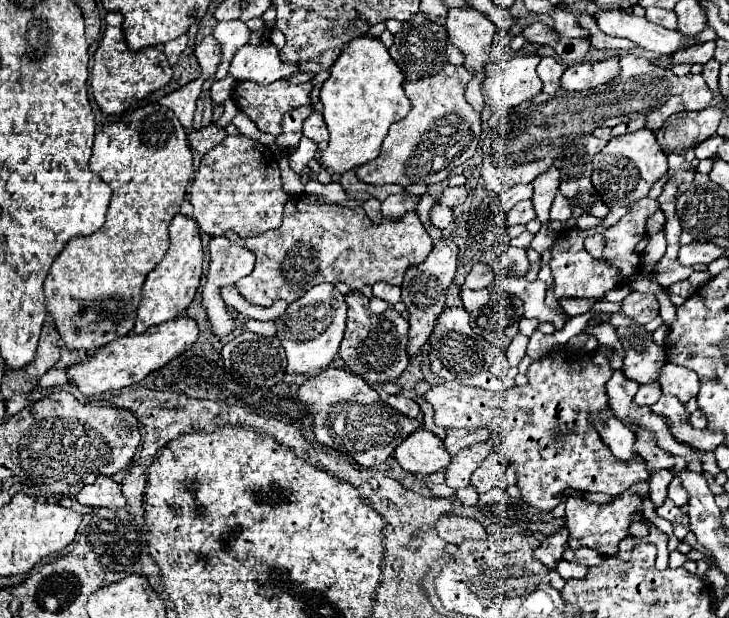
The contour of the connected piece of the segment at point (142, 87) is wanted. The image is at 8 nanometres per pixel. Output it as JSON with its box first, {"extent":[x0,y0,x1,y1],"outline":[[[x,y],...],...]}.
{"extent":[91,13,171,115],"outline":[[[107,13],[105,21],[107,21],[107,27],[99,43],[99,49],[95,51],[95,57],[93,57],[91,93],[101,113],[121,115],[139,99],[167,85],[171,79],[171,65],[159,47],[145,47],[139,51],[127,49],[125,39],[121,35],[121,21],[123,21],[121,13]]]}

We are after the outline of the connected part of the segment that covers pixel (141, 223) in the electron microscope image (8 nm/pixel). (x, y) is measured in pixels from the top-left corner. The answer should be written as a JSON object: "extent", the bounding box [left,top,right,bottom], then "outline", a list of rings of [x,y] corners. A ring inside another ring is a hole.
{"extent":[45,103,193,351],"outline":[[[149,103],[133,109],[131,113],[123,113],[117,123],[103,127],[95,135],[89,167],[113,189],[107,221],[89,237],[73,237],[53,261],[53,267],[45,279],[47,313],[53,319],[65,347],[75,351],[99,349],[133,329],[145,277],[169,249],[167,227],[179,213],[187,183],[193,173],[193,155],[187,143],[187,133],[173,111],[159,103]]]}

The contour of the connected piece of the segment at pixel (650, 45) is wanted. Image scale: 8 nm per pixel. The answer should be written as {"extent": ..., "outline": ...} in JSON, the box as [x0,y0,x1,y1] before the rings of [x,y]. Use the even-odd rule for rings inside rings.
{"extent":[595,9,697,55],"outline":[[[601,9],[595,15],[599,29],[611,37],[625,37],[655,55],[671,55],[681,47],[695,45],[697,35],[683,35],[677,29],[657,27],[655,23],[635,17],[621,9]]]}

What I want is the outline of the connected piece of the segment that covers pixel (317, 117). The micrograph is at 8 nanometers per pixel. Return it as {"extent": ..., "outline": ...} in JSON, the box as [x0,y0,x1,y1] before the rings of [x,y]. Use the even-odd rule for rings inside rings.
{"extent":[303,111,329,143],"outline":[[[313,111],[305,123],[303,123],[303,135],[309,137],[311,141],[315,143],[321,143],[321,141],[327,141],[329,139],[329,131],[325,127],[325,121],[323,121],[323,115],[319,111]]]}

